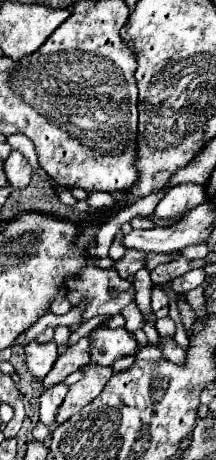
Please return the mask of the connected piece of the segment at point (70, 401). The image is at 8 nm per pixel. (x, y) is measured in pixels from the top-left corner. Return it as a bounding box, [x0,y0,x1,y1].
[56,364,112,426]

